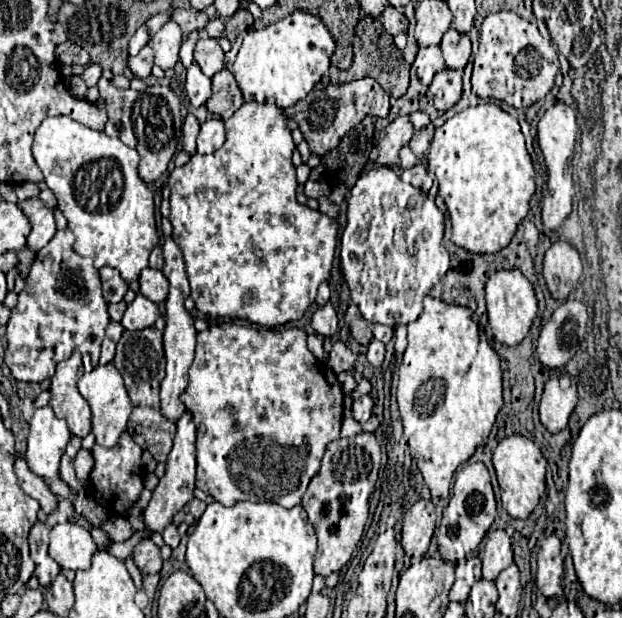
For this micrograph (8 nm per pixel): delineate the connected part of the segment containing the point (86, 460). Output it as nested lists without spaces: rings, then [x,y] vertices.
[[[78,450],[76,460],[74,460],[74,468],[76,468],[78,480],[88,480],[88,476],[92,472],[92,466],[94,466],[92,454],[88,450]]]

